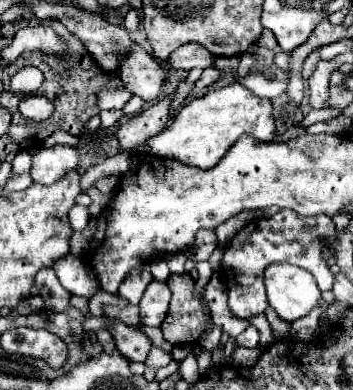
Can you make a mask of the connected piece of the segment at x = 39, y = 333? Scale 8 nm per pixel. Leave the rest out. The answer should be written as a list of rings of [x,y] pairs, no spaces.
[[[30,329],[30,349],[26,353],[44,359],[52,367],[62,367],[68,357],[64,341],[46,329]]]

